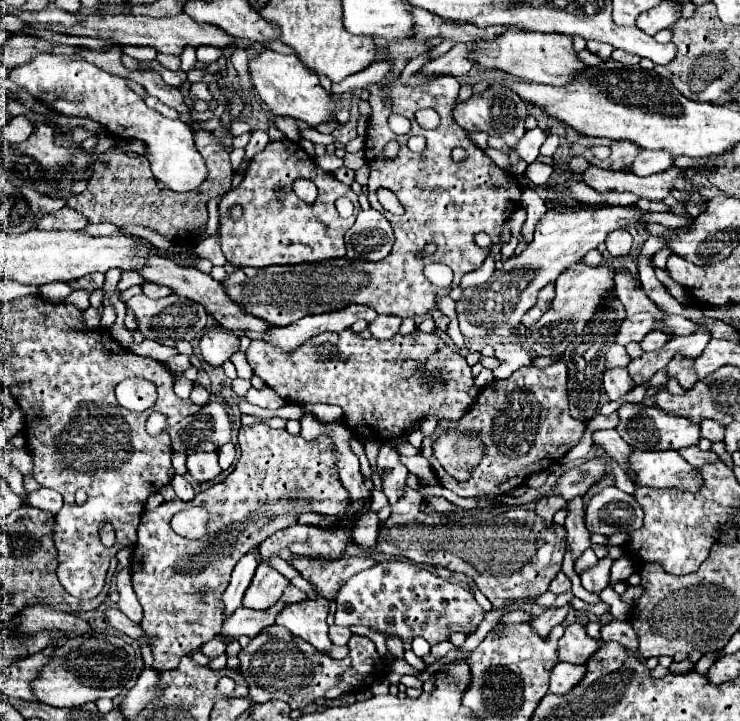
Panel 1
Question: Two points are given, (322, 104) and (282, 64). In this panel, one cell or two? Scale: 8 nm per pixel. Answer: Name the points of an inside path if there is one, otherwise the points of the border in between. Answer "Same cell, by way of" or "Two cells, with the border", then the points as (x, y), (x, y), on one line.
Same cell, by way of (298, 90)

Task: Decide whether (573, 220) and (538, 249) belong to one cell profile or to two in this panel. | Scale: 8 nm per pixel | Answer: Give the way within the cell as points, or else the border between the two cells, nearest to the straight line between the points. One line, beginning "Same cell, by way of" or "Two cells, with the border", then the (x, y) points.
Same cell, by way of (556, 235)

